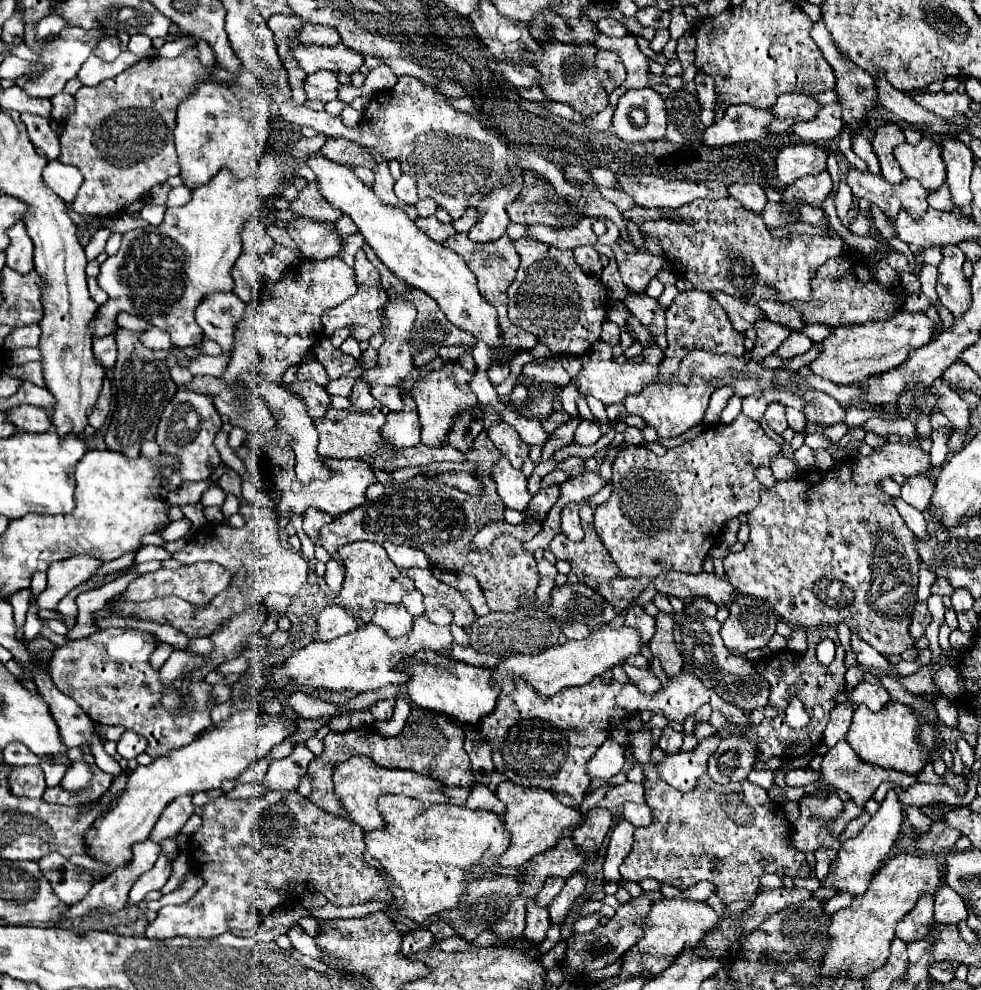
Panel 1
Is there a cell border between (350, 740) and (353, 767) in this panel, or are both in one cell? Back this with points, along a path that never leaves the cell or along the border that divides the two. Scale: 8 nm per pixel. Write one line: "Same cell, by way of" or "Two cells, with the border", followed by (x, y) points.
Two cells, with the border (342, 805), (334, 794), (333, 769), (335, 765), (346, 761), (348, 756), (350, 756), (350, 752), (368, 755), (377, 765), (393, 769)

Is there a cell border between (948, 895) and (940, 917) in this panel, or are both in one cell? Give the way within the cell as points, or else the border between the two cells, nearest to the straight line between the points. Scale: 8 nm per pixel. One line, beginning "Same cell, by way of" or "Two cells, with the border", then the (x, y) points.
Same cell, by way of (950, 905)

